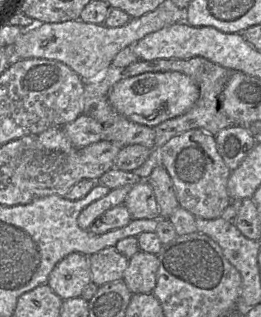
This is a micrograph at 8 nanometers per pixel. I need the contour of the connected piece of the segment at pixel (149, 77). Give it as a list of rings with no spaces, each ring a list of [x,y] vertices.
[[[178,71],[147,72],[117,82],[109,91],[110,105],[129,120],[155,127],[190,110],[199,98],[199,87],[188,75]]]

